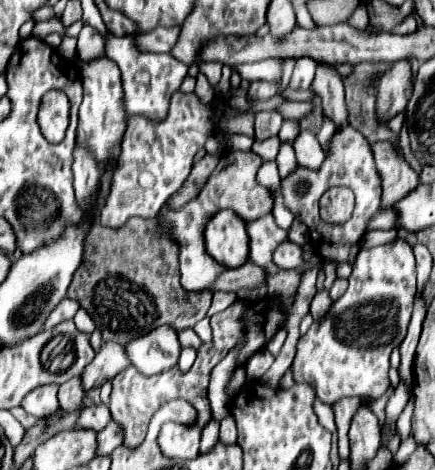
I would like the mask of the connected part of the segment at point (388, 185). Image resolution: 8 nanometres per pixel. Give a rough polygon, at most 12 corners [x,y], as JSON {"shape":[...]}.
{"shape":[[387,141],[371,143],[383,205],[403,199],[419,175]]}

